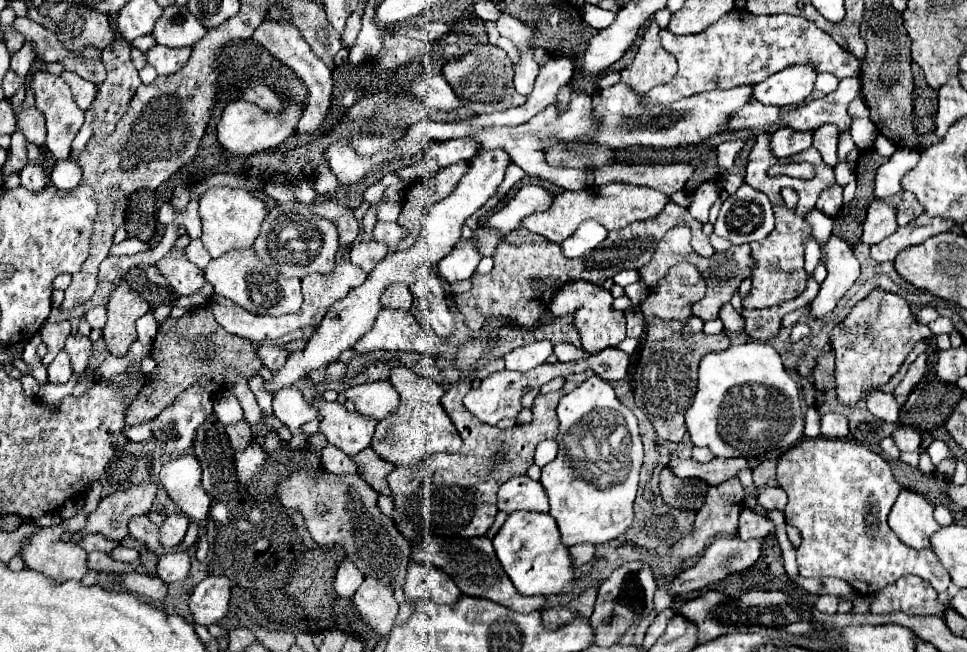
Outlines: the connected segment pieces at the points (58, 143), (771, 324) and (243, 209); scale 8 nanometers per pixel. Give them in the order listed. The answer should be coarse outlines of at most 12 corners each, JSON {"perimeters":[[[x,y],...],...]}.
{"perimeters":[[[36,72],[32,90],[58,162],[84,124],[60,76]],[[820,284],[808,288],[796,300],[766,310],[744,310],[750,338],[766,342],[780,330],[780,320],[810,304]],[[216,186],[200,196],[212,258],[248,248],[268,210],[252,192]]]}

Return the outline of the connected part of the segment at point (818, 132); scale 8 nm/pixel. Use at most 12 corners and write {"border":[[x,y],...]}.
{"border":[[822,124],[812,146],[828,166],[838,162],[838,128]]}

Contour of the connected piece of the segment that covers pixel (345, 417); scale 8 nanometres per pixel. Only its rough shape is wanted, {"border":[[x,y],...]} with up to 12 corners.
{"border":[[320,396],[320,430],[348,456],[370,446],[376,420]]}

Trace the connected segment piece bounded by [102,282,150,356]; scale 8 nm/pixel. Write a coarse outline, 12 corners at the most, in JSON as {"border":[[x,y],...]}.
{"border":[[120,282],[102,336],[114,356],[136,340],[134,322],[150,304]]}

